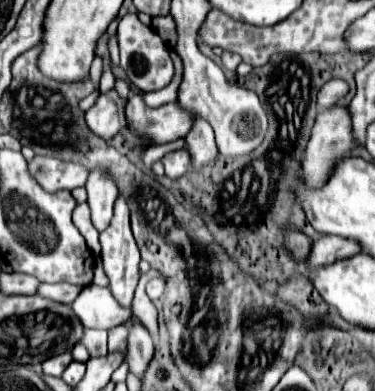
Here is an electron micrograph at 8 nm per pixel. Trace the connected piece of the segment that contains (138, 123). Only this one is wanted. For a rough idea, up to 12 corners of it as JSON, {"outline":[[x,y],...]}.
{"outline":[[140,94],[126,102],[138,136],[152,144],[184,138],[194,114],[178,102],[146,108]]}

